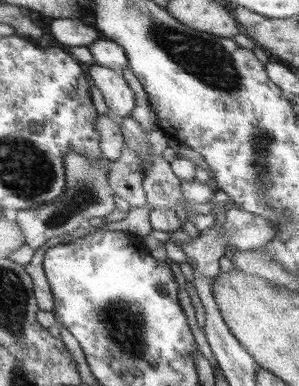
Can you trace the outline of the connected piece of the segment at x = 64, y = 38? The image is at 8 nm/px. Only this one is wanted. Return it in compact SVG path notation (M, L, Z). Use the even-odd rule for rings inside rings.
M79 18L52 19L49 31L51 39L55 38L58 43L68 47L89 47L102 38L94 25L86 25Z

